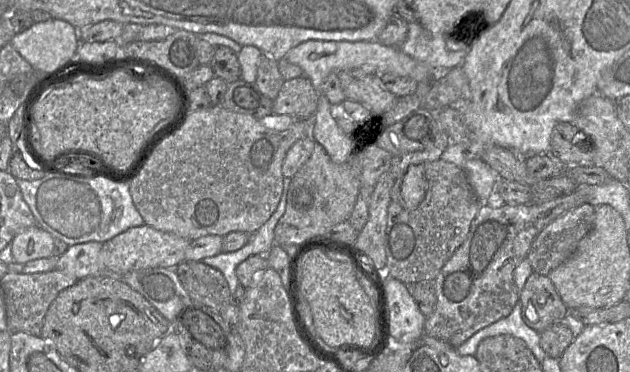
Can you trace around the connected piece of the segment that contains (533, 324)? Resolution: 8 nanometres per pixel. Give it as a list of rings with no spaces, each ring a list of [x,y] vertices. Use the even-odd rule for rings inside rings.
[[[533,272],[519,292],[523,321],[538,333],[564,322],[569,313],[547,275]]]

